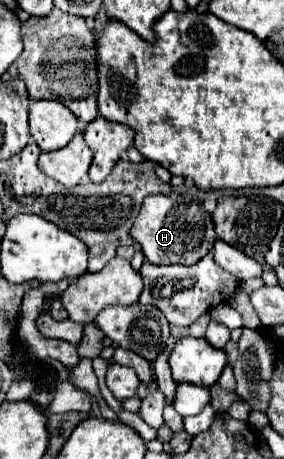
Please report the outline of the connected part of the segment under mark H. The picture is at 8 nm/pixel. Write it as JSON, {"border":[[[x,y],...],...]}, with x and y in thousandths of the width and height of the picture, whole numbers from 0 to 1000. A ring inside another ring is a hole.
{"border":[[[528,423],[528,431],[507,436],[486,475],[472,479],[458,510],[479,523],[479,532],[493,532],[514,566],[535,575],[669,580],[697,571],[711,558],[725,558],[761,527],[746,471],[683,427]]]}

